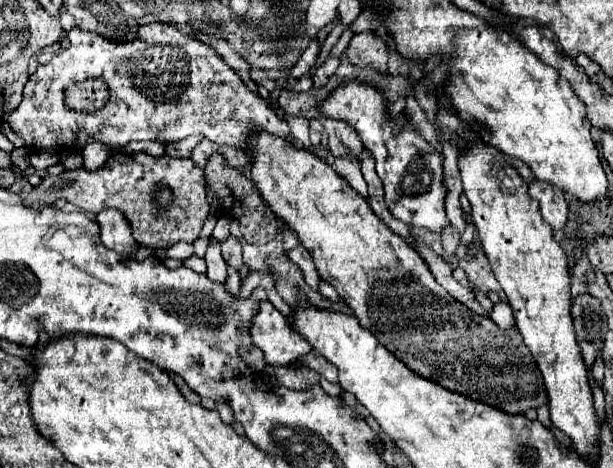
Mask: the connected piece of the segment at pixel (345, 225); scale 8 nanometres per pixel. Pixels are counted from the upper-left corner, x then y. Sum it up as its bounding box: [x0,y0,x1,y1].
[247,132,547,414]

